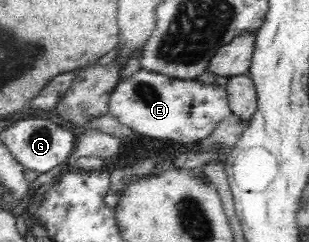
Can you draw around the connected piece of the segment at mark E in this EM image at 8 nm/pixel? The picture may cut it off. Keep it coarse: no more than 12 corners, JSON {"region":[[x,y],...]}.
{"region":[[142,68],[108,112],[141,136],[208,138],[233,114],[224,85]]}

